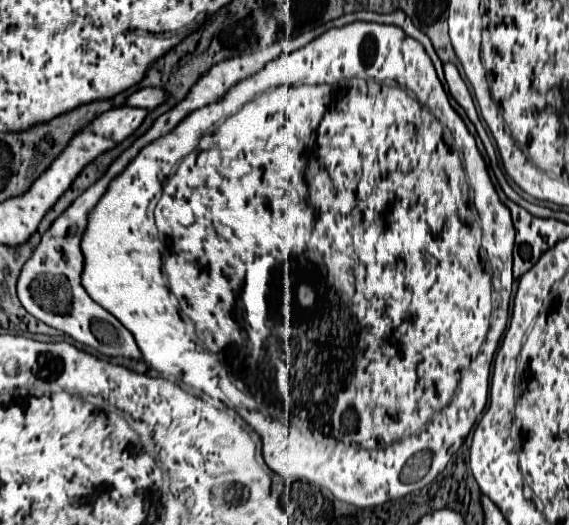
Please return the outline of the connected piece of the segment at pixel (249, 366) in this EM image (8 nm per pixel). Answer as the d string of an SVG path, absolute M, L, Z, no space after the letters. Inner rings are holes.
M355 21L343 27L333 27L323 35L315 37L315 41L307 43L303 49L297 49L295 53L285 53L269 61L259 73L253 73L251 77L239 81L239 85L233 85L219 101L191 111L189 117L185 117L173 131L145 145L137 153L137 157L131 159L131 163L123 169L123 173L119 173L115 181L111 181L107 193L99 199L99 205L91 209L91 217L87 217L87 229L83 231L83 241L81 241L81 249L83 249L81 285L95 303L99 303L111 315L115 315L133 333L145 361L151 367L159 369L163 375L173 379L175 379L175 307L179 305L179 313L183 313L183 317L187 317L193 323L195 337L199 337L199 345L203 345L203 349L219 357L219 361L227 369L227 375L233 377L233 381L245 393L261 401L259 413L307 437L307 441L303 441L303 445L299 445L295 453L291 453L291 449L283 449L283 445L279 445L279 437L261 437L265 463L285 479L289 477L307 479L311 483L329 489L337 499L365 509L365 507L383 505L391 499L405 497L407 493L413 493L415 489L429 485L445 469L449 459L457 453L457 449L463 445L473 425L483 415L488 402L495 351L509 323L509 303L513 289L513 271L511 271L513 245L515 245L515 229L511 225L511 213L501 203L489 179L489 171L477 149L475 137L467 131L463 119L449 105L449 97L443 89L443 83L439 81L437 71L431 59L427 57L423 45L419 45L419 41L407 37L403 29L395 29L393 25ZM161 189L163 192L154 210L155 223L149 225L147 208ZM491 283L495 297L495 313L493 313ZM299 309L315 309L315 321L313 321L313 311L311 315L307 313L303 315L303 311ZM311 433L317 435L323 433L325 437L321 435L321 439L319 437L311 439ZM403 465L407 475L411 473L415 477L423 477L425 473L427 475L421 481L405 483L401 481Z

